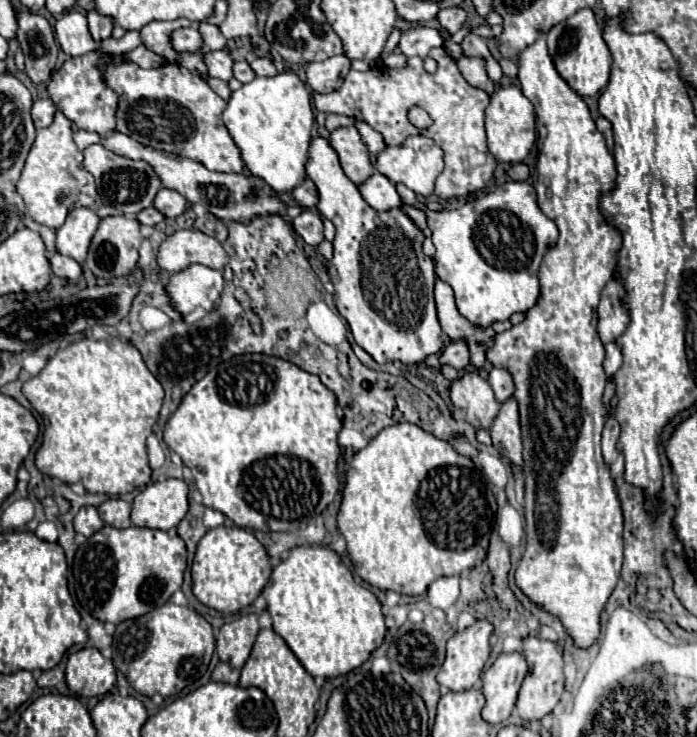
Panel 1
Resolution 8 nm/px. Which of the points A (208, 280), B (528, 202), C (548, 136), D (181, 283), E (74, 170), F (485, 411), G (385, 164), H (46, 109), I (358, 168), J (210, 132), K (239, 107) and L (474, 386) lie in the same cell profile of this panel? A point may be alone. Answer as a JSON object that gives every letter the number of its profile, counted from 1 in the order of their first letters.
{"A":1,"B":2,"C":3,"D":1,"E":4,"F":5,"G":6,"H":7,"I":8,"J":9,"K":10,"L":5}

